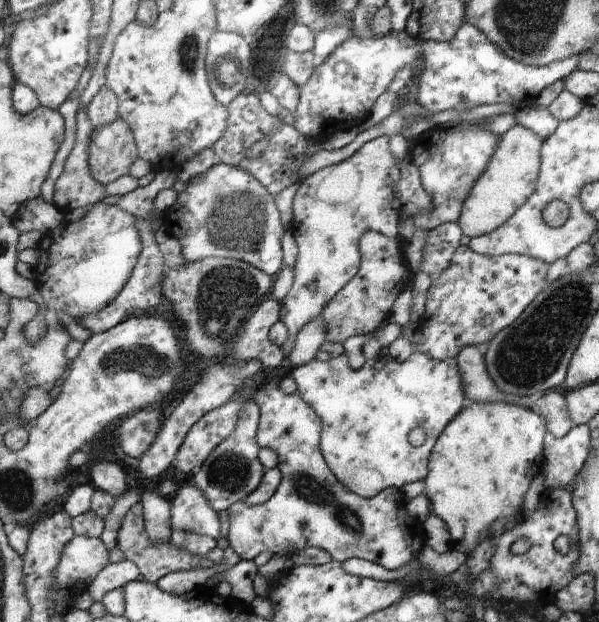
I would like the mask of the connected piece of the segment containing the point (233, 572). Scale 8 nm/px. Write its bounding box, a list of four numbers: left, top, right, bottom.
[222,560,257,605]

